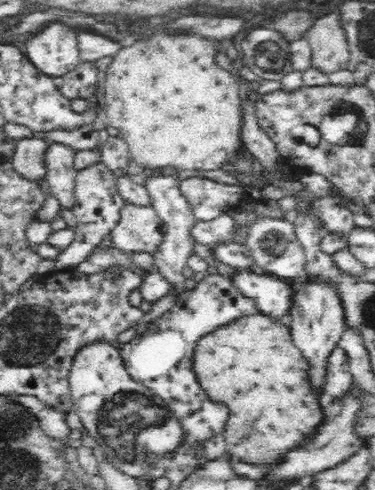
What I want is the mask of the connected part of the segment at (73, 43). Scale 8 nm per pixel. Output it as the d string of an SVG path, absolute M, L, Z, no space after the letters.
M52 22L26 42L24 52L41 74L59 77L83 62L76 36L76 30L62 22Z

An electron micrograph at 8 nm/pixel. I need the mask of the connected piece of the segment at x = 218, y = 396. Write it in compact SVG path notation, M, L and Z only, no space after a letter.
M258 312L258 314L252 316L242 316L242 318L234 320L232 324L224 324L224 328L216 328L214 334L204 336L204 340L200 340L200 344L196 346L196 376L200 376L200 384L208 392L208 396L212 396L212 400L222 400L230 408L230 420L226 422L226 430L224 430L223 437L225 438L226 451L230 452L235 460L242 460L248 464L262 467L269 467L280 463L284 456L292 451L292 448L304 446L308 442L308 436L314 434L316 428L318 428L318 424L324 420L322 406L320 406L318 396L316 396L316 392L314 392L314 388L310 384L310 378L308 378L308 362L304 360L304 356L300 354L300 350L292 344L290 328L262 312Z

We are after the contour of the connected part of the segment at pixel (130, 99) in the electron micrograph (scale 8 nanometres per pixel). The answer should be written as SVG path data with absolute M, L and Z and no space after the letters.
M152 34L148 38L142 38L142 40L136 40L132 46L126 46L126 48L118 48L118 52L111 57L111 62L105 69L106 80L104 84L100 86L102 93L104 93L103 110L106 112L110 127L114 127L119 130L119 137L121 140L128 144L131 153L132 166L144 169L161 169L167 167L173 167L178 172L180 171L214 171L220 169L224 164L234 161L237 155L237 150L242 145L241 143L241 130L243 124L243 106L242 100L238 92L240 92L240 86L236 81L236 78L222 70L216 62L214 62L214 56L220 52L220 44L216 40L208 40L208 38L202 38L198 34Z

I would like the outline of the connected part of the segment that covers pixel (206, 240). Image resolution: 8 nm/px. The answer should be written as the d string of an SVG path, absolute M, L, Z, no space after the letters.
M224 213L212 220L194 220L190 235L195 242L211 246L216 242L226 243L234 234L234 219L229 214Z

